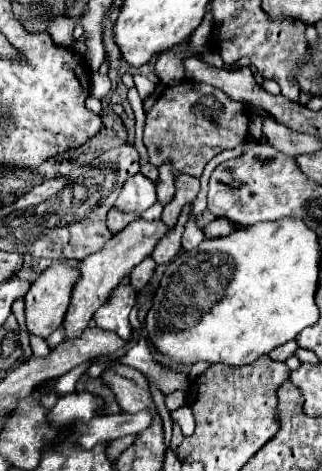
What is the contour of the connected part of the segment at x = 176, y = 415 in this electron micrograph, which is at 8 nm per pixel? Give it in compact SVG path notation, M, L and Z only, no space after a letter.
M183 403L179 409L171 411L171 419L181 427L183 435L191 435L191 433L193 433L195 421L193 421L193 413L191 413L191 409L187 407L187 403Z

